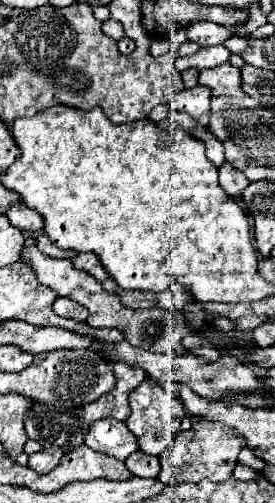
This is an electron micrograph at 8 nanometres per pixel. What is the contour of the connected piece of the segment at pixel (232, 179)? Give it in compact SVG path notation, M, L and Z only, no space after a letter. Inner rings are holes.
M228 161L220 165L220 187L230 195L230 197L238 197L246 187L248 187L248 179L242 171L236 171L236 167L232 167Z

